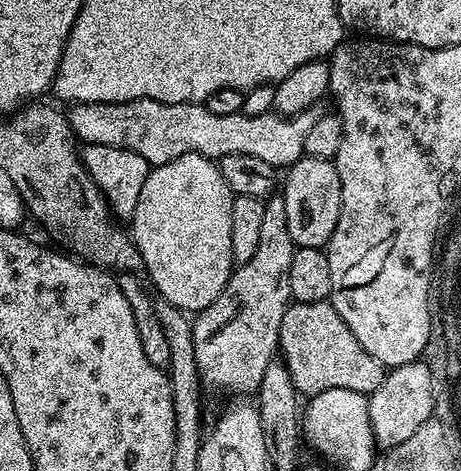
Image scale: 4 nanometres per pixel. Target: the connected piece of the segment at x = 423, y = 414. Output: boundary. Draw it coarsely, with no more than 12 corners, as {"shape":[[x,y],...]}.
{"shape":[[422,360],[395,366],[368,396],[375,447],[431,421],[436,381]]}

